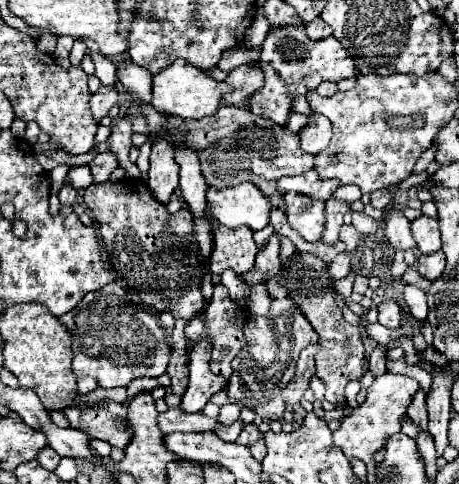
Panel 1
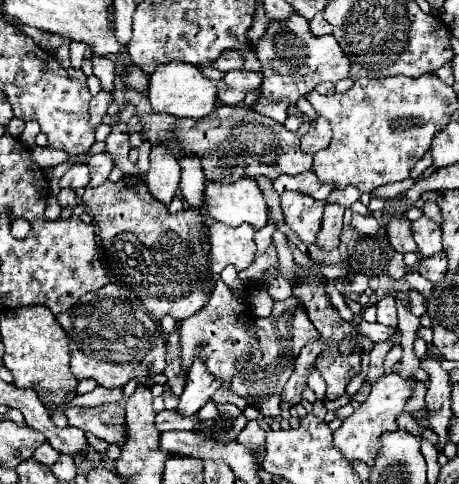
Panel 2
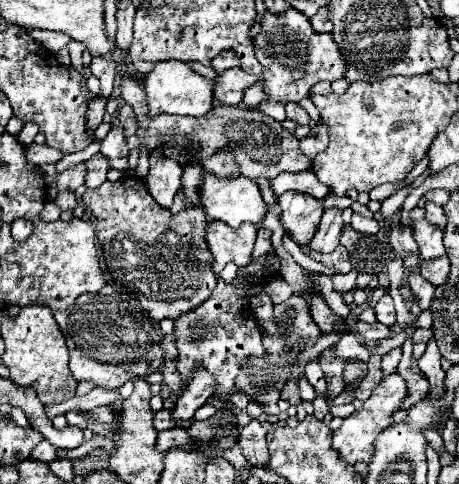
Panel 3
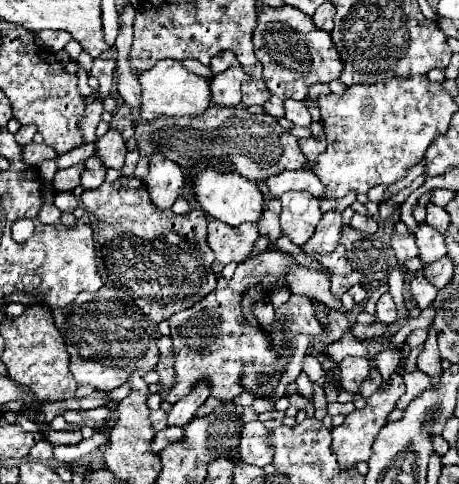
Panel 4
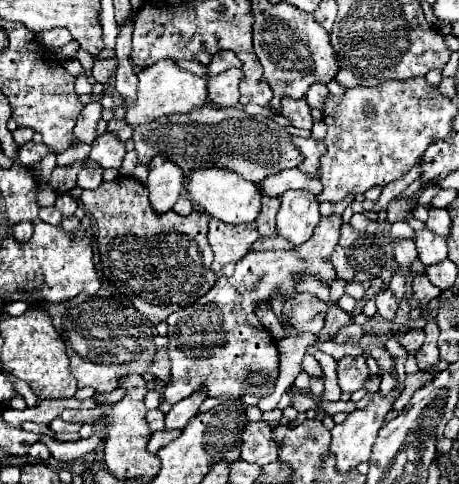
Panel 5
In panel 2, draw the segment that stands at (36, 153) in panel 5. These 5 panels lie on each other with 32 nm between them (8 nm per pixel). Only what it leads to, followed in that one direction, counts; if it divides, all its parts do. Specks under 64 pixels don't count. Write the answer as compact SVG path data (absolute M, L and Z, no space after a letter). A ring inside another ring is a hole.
M34 146L34 148L30 148L30 156L32 156L32 160L34 160L36 164L40 164L42 168L46 168L46 166L56 166L56 164L60 164L60 162L64 162L64 160L68 158L66 152L62 152L62 150L52 150L50 146Z

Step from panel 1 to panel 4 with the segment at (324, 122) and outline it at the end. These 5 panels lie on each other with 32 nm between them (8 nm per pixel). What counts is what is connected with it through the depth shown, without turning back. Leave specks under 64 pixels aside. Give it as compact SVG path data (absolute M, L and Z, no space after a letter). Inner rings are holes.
M312 136L310 138L300 138L298 144L300 144L302 154L308 160L308 164L304 164L304 170L314 170L316 158L326 150L326 136L320 136L320 138L312 138Z

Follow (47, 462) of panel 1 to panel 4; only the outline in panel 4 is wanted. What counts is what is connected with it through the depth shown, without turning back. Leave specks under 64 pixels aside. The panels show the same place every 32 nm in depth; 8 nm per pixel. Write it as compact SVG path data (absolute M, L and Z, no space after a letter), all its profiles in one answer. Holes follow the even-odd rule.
M42 440L40 444L36 444L36 446L30 450L30 458L36 458L36 460L50 460L50 458L52 458L52 446L50 446L50 442Z

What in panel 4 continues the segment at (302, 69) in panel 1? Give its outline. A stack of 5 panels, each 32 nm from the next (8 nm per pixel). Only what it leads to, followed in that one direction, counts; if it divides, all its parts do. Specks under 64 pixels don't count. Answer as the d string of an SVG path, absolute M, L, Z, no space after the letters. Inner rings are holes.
M262 2L260 6L256 6L254 52L264 66L264 80L268 90L272 92L272 98L264 104L264 110L274 118L284 116L284 100L304 100L312 84L332 82L342 72L342 62L336 54L330 34L322 28L316 28L316 24L312 24L312 18L288 4L272 8Z

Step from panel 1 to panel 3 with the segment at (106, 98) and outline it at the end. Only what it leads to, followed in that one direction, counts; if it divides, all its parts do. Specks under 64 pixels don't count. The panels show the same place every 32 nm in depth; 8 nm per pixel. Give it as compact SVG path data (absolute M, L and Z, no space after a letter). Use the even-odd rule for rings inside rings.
M94 98L90 104L88 104L88 112L86 112L86 124L88 124L88 136L94 140L94 130L98 128L98 124L102 122L102 116L104 116L104 110L106 108L106 98Z

